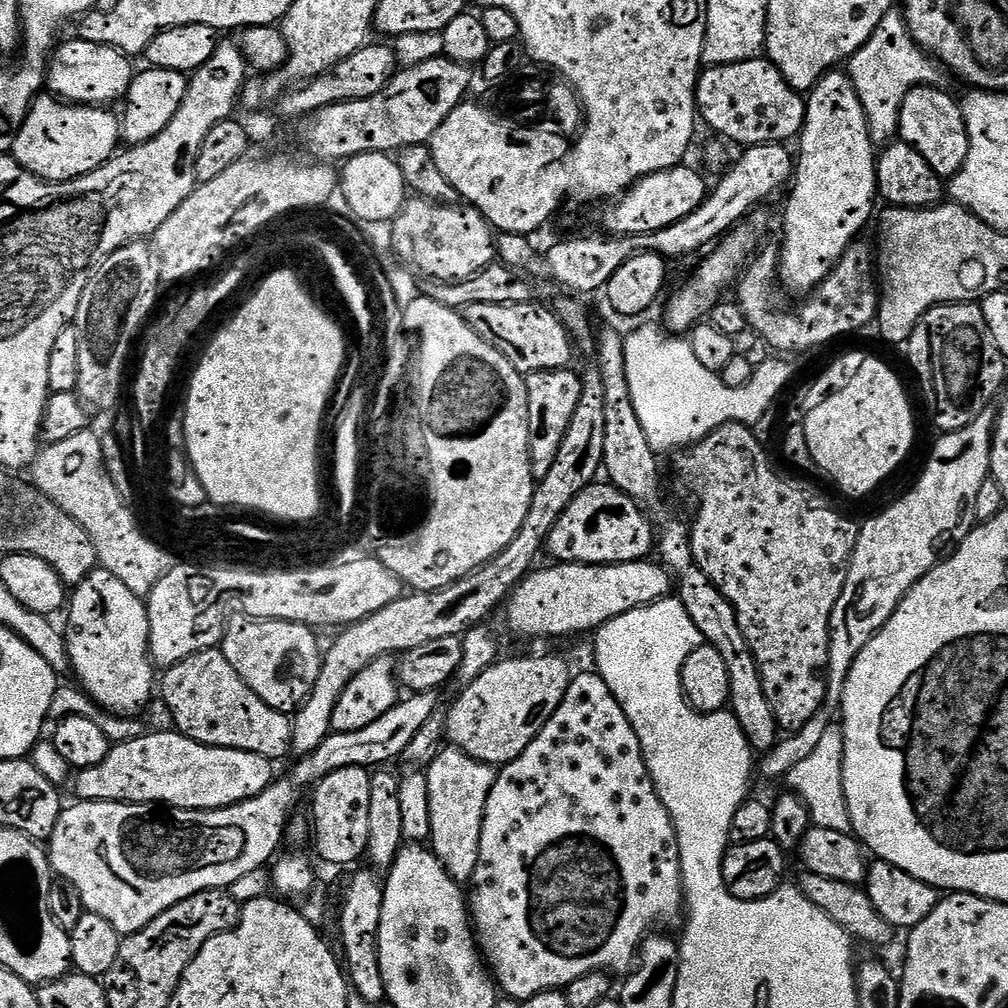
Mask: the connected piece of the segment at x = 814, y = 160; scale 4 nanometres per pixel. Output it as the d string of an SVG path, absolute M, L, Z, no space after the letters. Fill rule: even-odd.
M833 70L833 71L827 72L823 76L823 78L820 79L816 83L816 87L813 88L811 92L807 93L807 96L806 96L806 103L804 106L804 109L806 110L806 118L804 119L804 129L802 129L798 137L798 145L800 144L800 156L798 152L798 159L795 161L795 164L794 164L794 183L791 185L791 188L793 187L792 193L789 194L788 205L786 205L784 208L784 245L782 246L779 245L779 248L778 248L778 251L780 254L780 275L779 275L780 283L781 285L783 285L785 289L787 289L787 291L788 291L788 288L792 292L805 292L804 294L811 294L817 291L817 289L819 289L821 282L823 282L823 280L826 279L827 276L831 274L832 271L835 270L836 264L838 263L838 261L844 258L844 253L849 251L849 249L851 249L854 241L857 239L857 237L859 237L856 235L858 235L859 232L862 231L863 228L867 226L868 219L870 219L872 216L872 203L874 203L875 200L878 200L878 189L876 187L876 161L878 159L878 152L877 152L877 149L874 147L874 141L872 139L871 134L868 133L868 119L866 118L866 114L862 110L862 102L858 98L858 94L856 93L856 88L852 84L851 75L849 75L847 71L844 71L844 72L840 72L840 71L841 70Z

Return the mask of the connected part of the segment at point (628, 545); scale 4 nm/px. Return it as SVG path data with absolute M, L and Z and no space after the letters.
M597 482L582 490L582 494L570 502L562 518L558 518L546 541L547 555L552 555L553 561L577 564L625 564L645 559L651 548L653 551L651 520L610 482Z

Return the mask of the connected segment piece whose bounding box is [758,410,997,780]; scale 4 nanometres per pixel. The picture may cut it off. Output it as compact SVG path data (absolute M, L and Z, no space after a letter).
M985 410L974 418L966 426L962 426L953 432L945 432L939 438L940 441L932 448L928 461L924 464L924 473L916 480L916 485L905 494L901 500L896 500L885 512L869 518L865 524L858 528L856 545L852 561L848 564L848 577L846 586L838 598L838 606L834 606L832 615L832 637L828 647L828 666L826 669L826 683L828 689L824 695L824 704L798 731L785 735L769 752L763 753L758 760L758 776L764 780L780 780L787 772L792 772L796 767L807 765L811 752L817 746L822 734L833 727L835 718L842 708L844 699L844 687L846 678L856 661L856 655L872 641L872 637L879 632L880 627L896 612L896 607L902 602L902 598L938 563L939 554L943 548L951 549L957 542L965 540L969 532L977 523L974 514L974 502L978 499L978 489L982 482L990 478L992 467L990 466L990 454L992 453L992 429L996 427L997 413Z

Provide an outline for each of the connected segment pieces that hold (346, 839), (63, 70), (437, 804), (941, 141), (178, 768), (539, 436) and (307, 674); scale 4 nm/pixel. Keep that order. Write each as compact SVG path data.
M343 768L342 770L334 770L326 778L322 778L319 784L315 785L312 796L312 816L310 815L310 828L314 833L314 844L316 840L316 852L328 864L352 864L355 860L363 861L368 851L368 843L370 842L370 778L372 772L367 768Z
M73 38L59 45L51 57L46 73L46 88L51 95L69 104L108 106L111 100L123 101L132 85L134 67L127 55L117 48L98 46Z
M451 746L441 750L436 756L436 761L427 765L432 831L430 848L440 859L444 869L457 882L471 881L478 866L484 811L490 790L496 781L496 773L497 769L493 765L478 762Z
M921 86L912 88L900 107L900 127L898 136L909 144L941 178L951 178L962 170L968 153L968 131L964 121L963 107L940 86Z
M153 732L142 738L134 738L125 744L109 747L108 756L98 766L82 768L75 773L76 792L81 801L115 800L118 804L155 804L170 808L228 808L232 804L240 804L243 800L262 794L274 779L273 761L262 758L258 754L250 754L242 750L215 748L194 742L181 736L179 732Z
M572 370L559 372L533 372L527 377L528 405L530 406L530 454L532 455L532 479L540 481L550 474L558 446L572 421L580 401L581 377Z
M234 618L228 624L228 629L224 639L220 641L218 647L226 654L226 662L238 670L238 678L266 702L279 712L295 713L310 698L314 690L314 682L318 682L320 665L322 663L322 644L315 631L307 624L295 624L289 620L250 620L247 618Z

